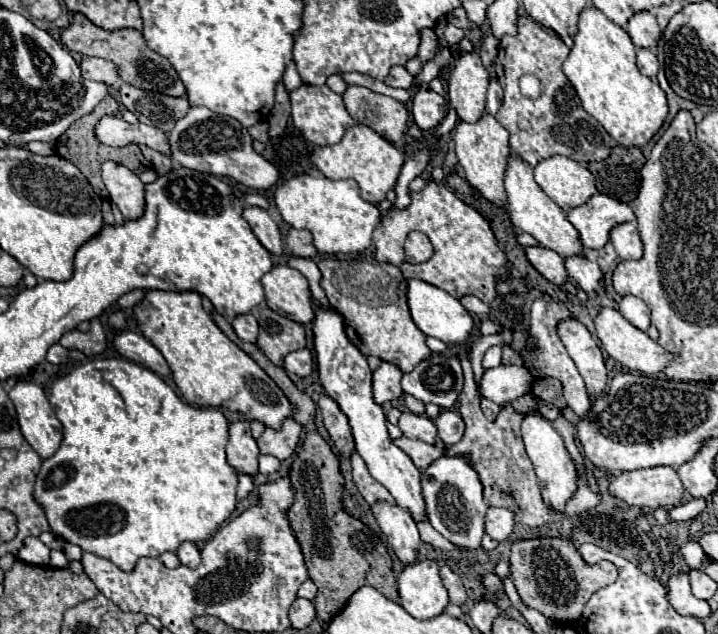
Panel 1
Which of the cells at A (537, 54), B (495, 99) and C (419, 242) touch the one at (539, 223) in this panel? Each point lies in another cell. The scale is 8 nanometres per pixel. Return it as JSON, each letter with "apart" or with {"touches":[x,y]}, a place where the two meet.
{"A":{"touches":[522,159]},"B":"apart","C":"apart"}

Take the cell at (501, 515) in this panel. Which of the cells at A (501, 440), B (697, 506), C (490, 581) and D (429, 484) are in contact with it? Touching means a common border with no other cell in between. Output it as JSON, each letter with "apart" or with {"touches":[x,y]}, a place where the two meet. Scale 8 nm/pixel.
{"A":{"touches":[508,508]},"B":"apart","C":"apart","D":{"touches":[484,520]}}

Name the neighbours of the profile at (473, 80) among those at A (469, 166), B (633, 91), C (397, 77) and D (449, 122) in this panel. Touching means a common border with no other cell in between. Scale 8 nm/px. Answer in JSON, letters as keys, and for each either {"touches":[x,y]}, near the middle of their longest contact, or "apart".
{"A":{"touches":[474,121]},"B":"apart","C":"apart","D":{"touches":[455,112]}}

